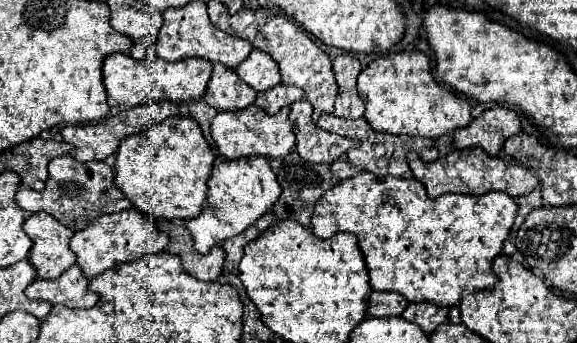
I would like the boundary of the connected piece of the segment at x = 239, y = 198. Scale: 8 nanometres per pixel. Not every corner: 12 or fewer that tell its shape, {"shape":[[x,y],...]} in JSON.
{"shape":[[266,157],[214,163],[186,227],[198,253],[260,219],[282,189]]}

